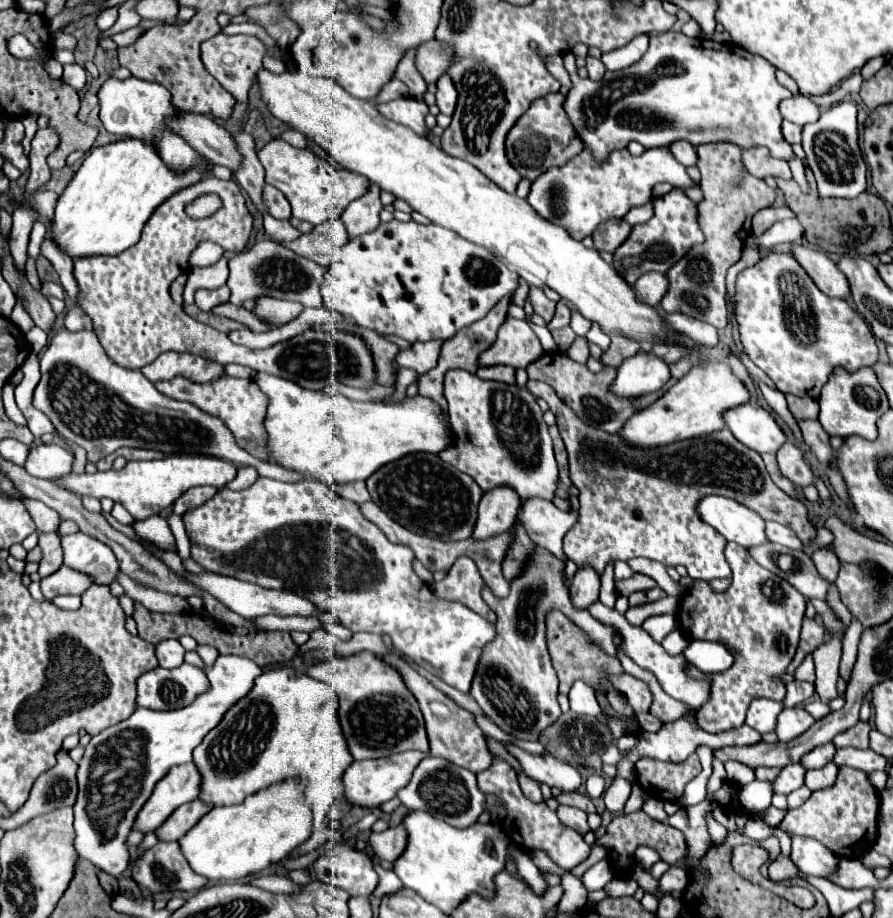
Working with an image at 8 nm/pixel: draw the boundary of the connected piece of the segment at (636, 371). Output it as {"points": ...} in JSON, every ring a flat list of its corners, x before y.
{"points":[[637,353,621,363,611,391,621,397,643,397,659,391,669,377,669,365,663,359,651,353]]}

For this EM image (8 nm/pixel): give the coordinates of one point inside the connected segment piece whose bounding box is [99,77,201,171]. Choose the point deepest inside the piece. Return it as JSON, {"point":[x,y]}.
{"point":[133,108]}

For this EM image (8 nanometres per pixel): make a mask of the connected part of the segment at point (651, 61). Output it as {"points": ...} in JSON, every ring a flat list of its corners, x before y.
{"points":[[667,31,649,37,649,49,635,65,621,71,607,71,601,81,581,79,577,75,575,55,567,51,563,55,565,69,571,77,571,91,565,101,565,111,575,125,581,141,587,149,593,151,595,159,601,161,609,151,627,147,629,141,639,141,645,149,669,147,673,141,687,141,693,147,703,143,727,141,735,143,741,149,749,147,767,147,771,157,791,161,795,157,791,145,783,139,781,133,781,113,779,103,791,97,791,91,781,87,775,79,775,67,771,67,763,57,757,57,735,43,709,43,699,41,697,37,687,37,683,33]]}

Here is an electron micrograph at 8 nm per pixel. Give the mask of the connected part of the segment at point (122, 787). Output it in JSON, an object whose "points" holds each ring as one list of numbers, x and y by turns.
{"points":[[219,655,215,665,207,669,209,689,191,705,175,711,137,709,129,719,91,737,77,771,79,795,75,803,75,847,81,857,113,875,119,881,119,893,125,897,141,899,137,883,121,875,129,865,127,837,139,809,151,797,155,783,173,765,193,759,191,753,199,741,203,741,203,737,219,725,223,713,227,713,235,701,243,699,253,689,253,681,261,673,263,669,245,657]]}

